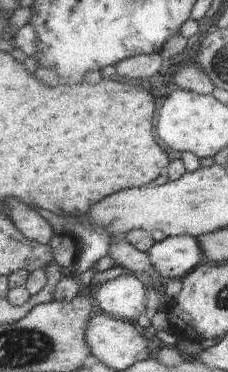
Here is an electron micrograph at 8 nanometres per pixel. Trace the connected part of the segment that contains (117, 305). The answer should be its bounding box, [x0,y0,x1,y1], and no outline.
[96,274,147,323]

